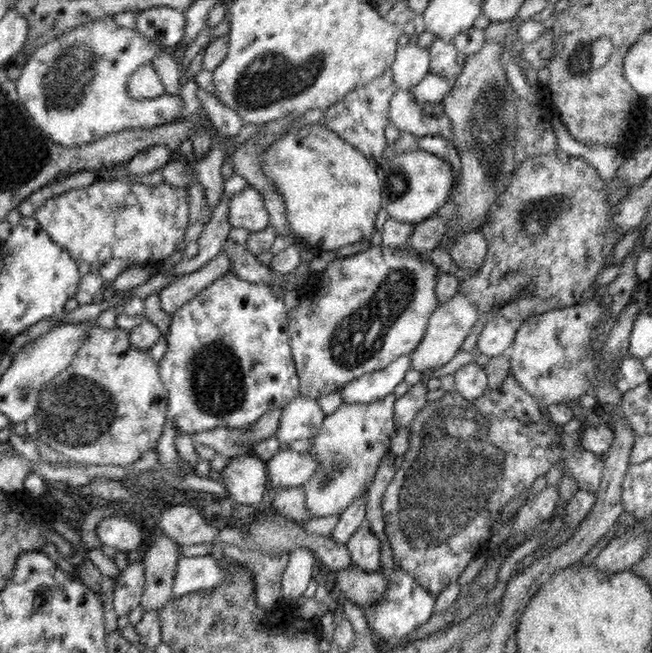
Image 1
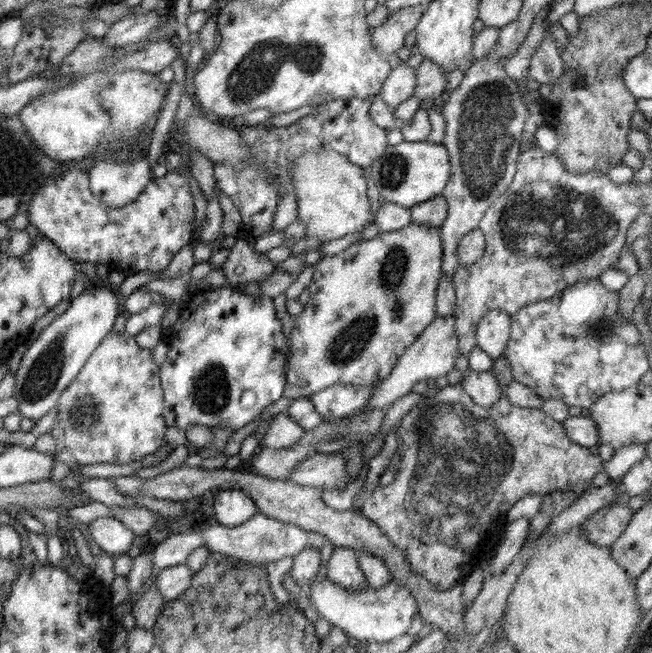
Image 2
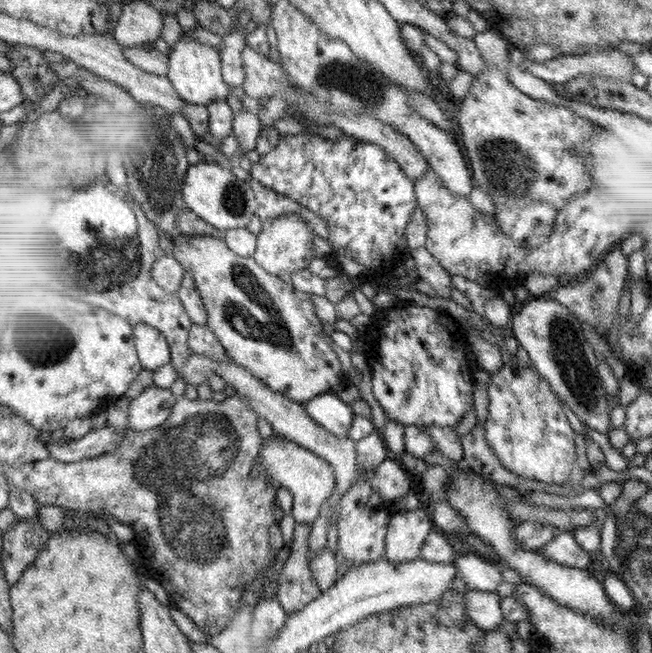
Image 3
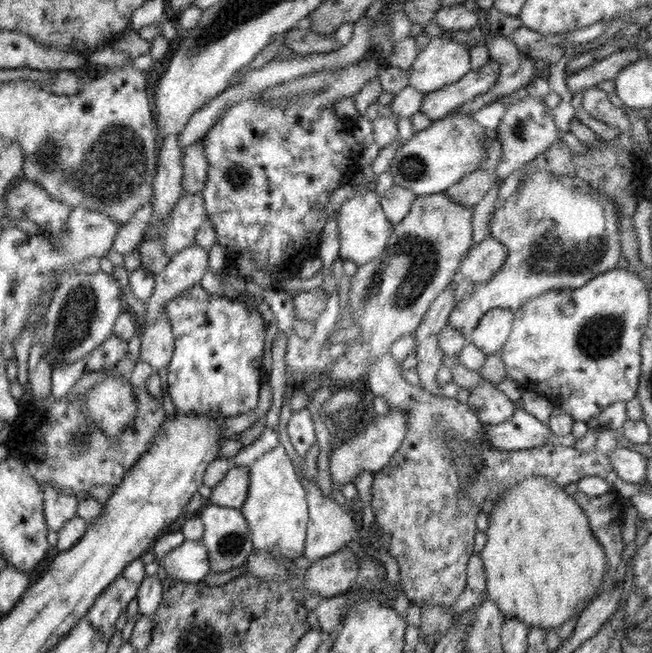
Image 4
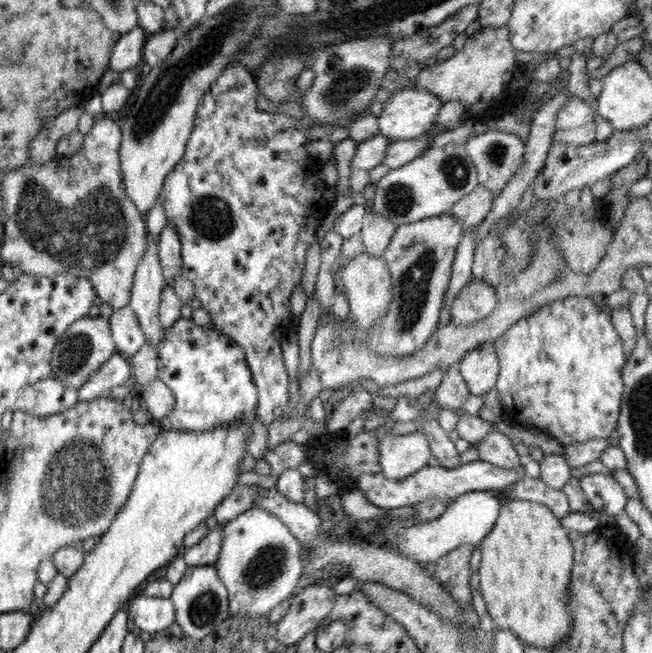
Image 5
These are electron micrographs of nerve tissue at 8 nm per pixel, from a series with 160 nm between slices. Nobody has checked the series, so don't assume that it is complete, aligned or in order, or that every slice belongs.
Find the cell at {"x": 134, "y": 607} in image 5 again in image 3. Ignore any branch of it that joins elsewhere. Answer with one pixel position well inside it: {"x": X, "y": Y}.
{"x": 359, "y": 592}

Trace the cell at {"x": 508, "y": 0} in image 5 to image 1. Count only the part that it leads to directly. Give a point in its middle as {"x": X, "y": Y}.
{"x": 502, "y": 3}

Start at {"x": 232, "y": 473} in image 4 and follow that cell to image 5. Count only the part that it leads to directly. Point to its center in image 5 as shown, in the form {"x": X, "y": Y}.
{"x": 207, "y": 552}

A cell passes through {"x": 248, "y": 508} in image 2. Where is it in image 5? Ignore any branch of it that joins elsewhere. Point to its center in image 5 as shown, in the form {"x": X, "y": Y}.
{"x": 200, "y": 603}

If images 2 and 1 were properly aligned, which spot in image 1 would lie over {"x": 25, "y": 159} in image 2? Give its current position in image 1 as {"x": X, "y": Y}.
{"x": 21, "y": 154}

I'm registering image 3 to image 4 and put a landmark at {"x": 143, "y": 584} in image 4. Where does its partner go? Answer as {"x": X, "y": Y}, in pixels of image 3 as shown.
{"x": 503, "y": 606}

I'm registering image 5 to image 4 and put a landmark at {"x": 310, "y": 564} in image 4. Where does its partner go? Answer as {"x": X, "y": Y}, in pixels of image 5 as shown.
{"x": 293, "y": 603}

